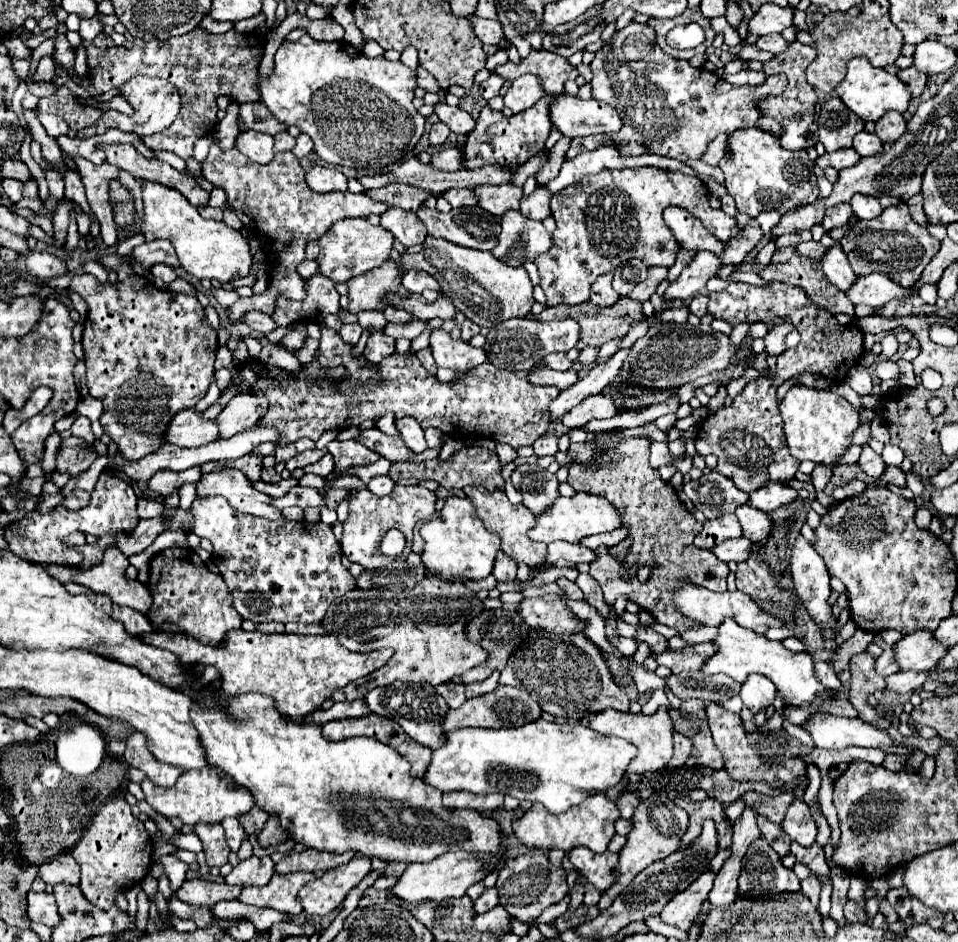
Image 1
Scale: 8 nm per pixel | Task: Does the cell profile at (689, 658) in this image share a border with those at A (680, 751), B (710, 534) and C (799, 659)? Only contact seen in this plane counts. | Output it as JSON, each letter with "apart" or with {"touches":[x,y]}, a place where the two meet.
{"A":"apart","B":"apart","C":{"touches":[708,657]}}

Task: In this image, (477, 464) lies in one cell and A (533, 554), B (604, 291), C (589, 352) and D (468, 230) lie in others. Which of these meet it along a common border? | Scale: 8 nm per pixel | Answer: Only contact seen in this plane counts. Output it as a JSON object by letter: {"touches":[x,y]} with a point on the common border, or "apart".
{"A":{"touches":[482,487]},"B":"apart","C":"apart","D":"apart"}

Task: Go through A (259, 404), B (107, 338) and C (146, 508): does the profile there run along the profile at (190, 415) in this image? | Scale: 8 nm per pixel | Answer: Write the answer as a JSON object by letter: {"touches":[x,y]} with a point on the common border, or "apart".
{"A":{"touches":[217,428]},"B":{"touches":[170,420]},"C":"apart"}

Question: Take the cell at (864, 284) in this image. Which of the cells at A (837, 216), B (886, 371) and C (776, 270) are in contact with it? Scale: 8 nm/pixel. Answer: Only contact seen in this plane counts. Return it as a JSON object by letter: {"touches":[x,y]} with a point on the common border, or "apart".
{"A":"apart","B":"apart","C":{"touches":[849,299]}}

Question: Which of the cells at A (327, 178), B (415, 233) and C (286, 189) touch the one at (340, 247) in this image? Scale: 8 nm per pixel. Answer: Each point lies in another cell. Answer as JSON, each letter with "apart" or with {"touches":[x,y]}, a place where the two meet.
{"A":"apart","B":{"touches":[388,229]},"C":{"touches":[340,220]}}

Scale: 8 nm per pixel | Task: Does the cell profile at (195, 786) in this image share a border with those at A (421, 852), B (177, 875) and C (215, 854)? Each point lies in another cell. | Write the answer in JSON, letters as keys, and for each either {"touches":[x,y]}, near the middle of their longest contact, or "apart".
{"A":{"touches":[248,791]},"B":"apart","C":{"touches":[207,822]}}

